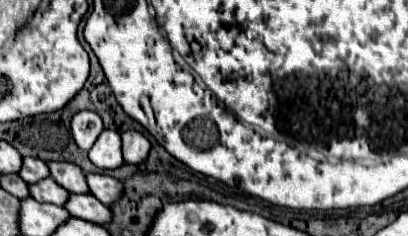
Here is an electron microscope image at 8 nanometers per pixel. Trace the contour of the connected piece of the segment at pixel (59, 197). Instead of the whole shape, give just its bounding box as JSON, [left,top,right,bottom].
[30,177,68,205]

